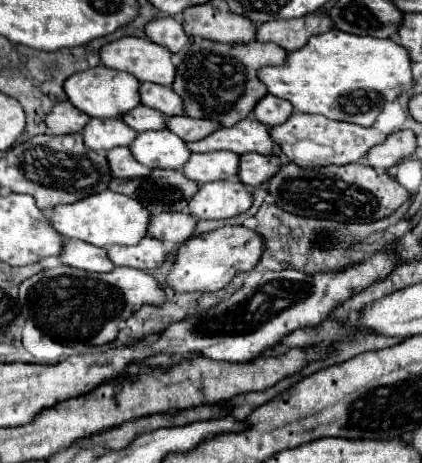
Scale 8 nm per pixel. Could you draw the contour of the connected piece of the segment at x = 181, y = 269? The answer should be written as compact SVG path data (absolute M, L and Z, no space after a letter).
M220 227L186 241L176 253L172 271L166 275L168 285L178 293L204 293L224 289L236 273L244 273L256 267L264 251L262 239L246 227Z

